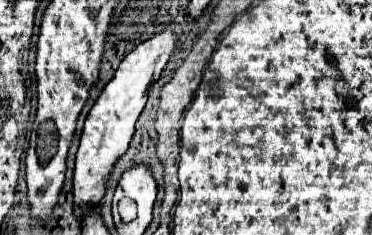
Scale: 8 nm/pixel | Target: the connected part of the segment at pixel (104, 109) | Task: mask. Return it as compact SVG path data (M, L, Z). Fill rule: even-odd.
M168 24L162 32L152 38L140 42L126 58L120 62L114 78L102 88L96 104L86 116L80 150L76 152L76 168L74 168L74 212L80 218L82 208L88 204L98 204L104 196L108 174L112 172L114 162L126 152L130 138L134 134L134 124L146 104L146 92L160 78L166 68L174 48L178 44L178 34L174 32L176 24Z

